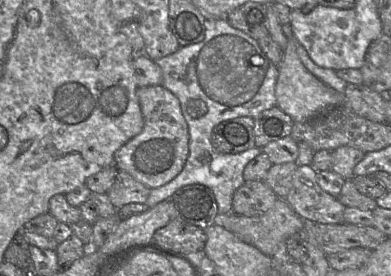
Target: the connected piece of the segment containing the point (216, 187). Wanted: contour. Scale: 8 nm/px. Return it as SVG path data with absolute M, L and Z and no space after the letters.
M206 19L205 36L201 42L180 46L173 54L154 61L160 66L163 73L162 86L179 99L182 114L189 129L189 154L182 171L165 185L151 189L145 203L148 207L153 207L163 200L169 199L181 187L199 183L212 189L218 204L218 213L232 212L233 194L245 182L243 177L245 166L263 152L262 148L254 146L238 154L218 153L212 146L212 131L223 121L241 116L255 118L262 111L277 106L275 88L279 75L278 65L269 60L257 40L231 26L227 19Z

